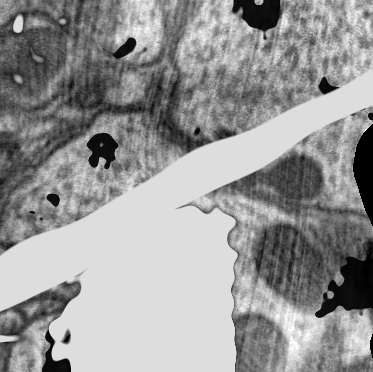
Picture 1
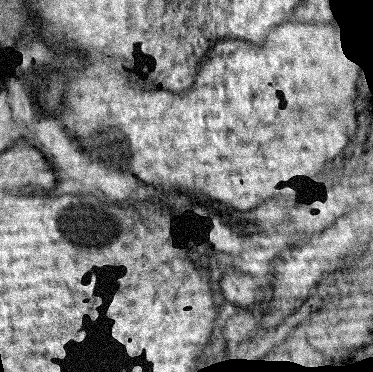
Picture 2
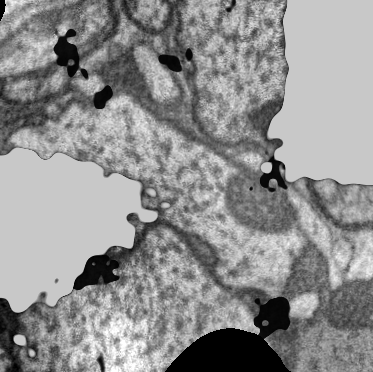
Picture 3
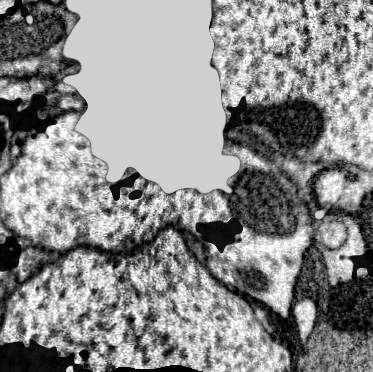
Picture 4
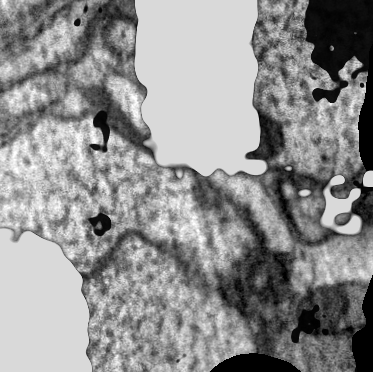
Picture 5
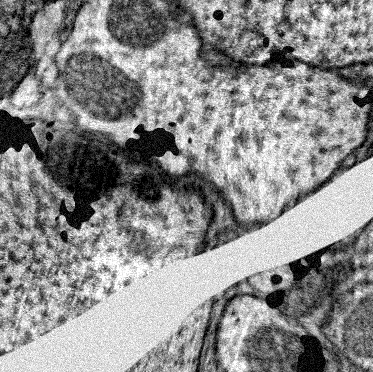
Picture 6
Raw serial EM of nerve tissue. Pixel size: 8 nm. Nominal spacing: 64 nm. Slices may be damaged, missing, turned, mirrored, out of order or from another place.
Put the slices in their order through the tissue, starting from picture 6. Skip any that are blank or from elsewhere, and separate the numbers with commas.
6, 1, 4, 3, 2, 5

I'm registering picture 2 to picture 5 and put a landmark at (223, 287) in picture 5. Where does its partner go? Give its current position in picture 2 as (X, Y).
(88, 66)

